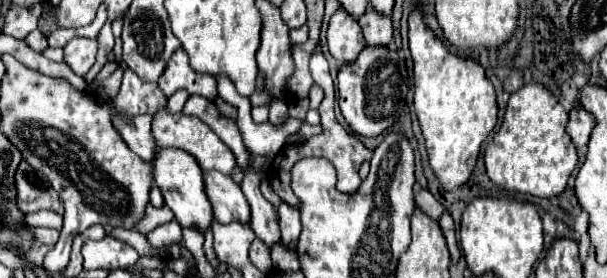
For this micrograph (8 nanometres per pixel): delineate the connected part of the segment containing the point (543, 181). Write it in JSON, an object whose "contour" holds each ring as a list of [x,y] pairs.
{"contour":[[[525,84],[509,98],[499,132],[485,146],[485,168],[491,182],[505,190],[531,194],[537,198],[561,196],[579,154],[565,130],[567,112],[555,96],[541,84]]]}

